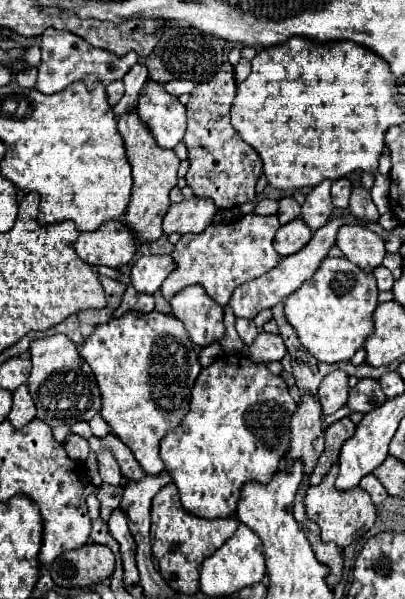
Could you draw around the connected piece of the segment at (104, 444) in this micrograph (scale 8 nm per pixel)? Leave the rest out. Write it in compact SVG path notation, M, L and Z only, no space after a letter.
M108 434L104 438L96 438L96 436L90 436L88 438L88 444L90 444L90 450L94 454L98 454L100 450L110 450L114 454L114 458L118 460L120 464L120 470L122 474L128 478L128 480L140 480L144 476L144 470L142 466L136 462L132 450L114 434Z

